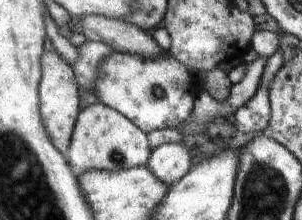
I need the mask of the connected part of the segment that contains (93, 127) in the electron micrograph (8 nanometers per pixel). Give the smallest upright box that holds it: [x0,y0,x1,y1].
[67,103,151,174]

